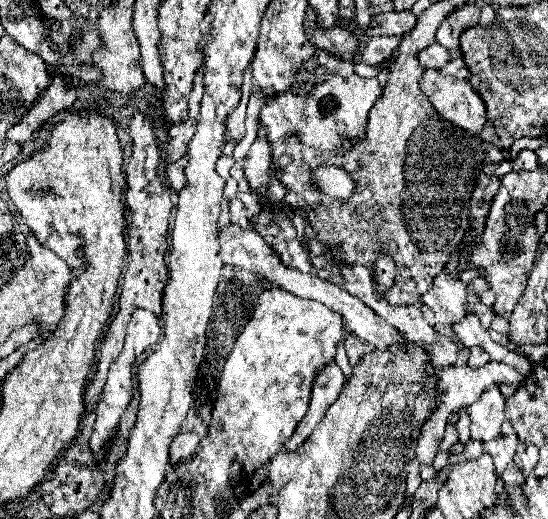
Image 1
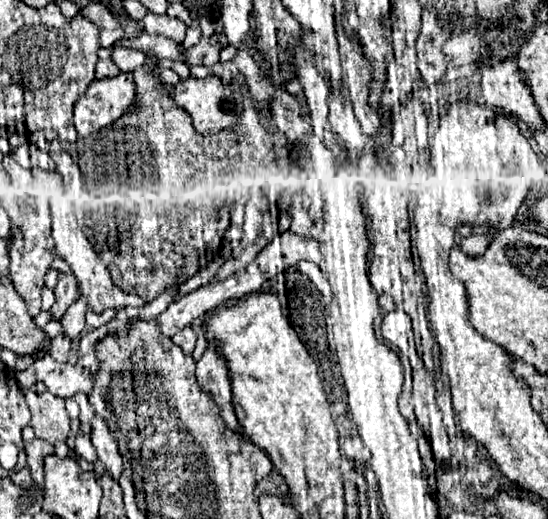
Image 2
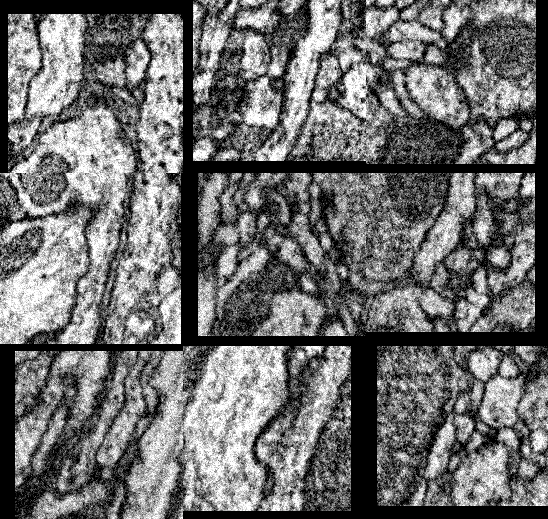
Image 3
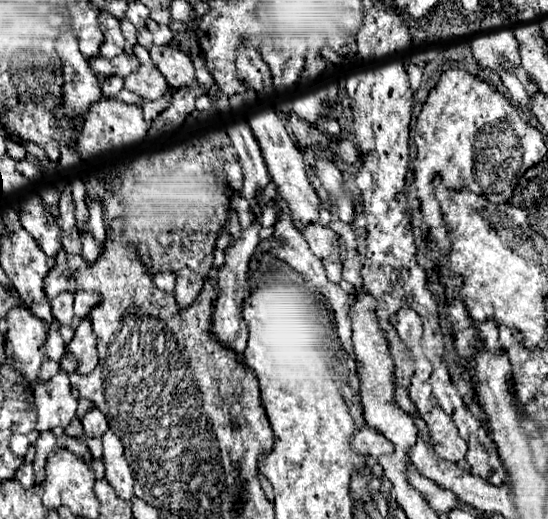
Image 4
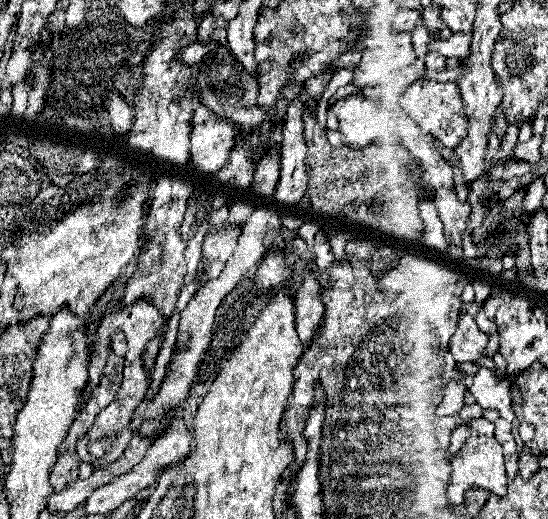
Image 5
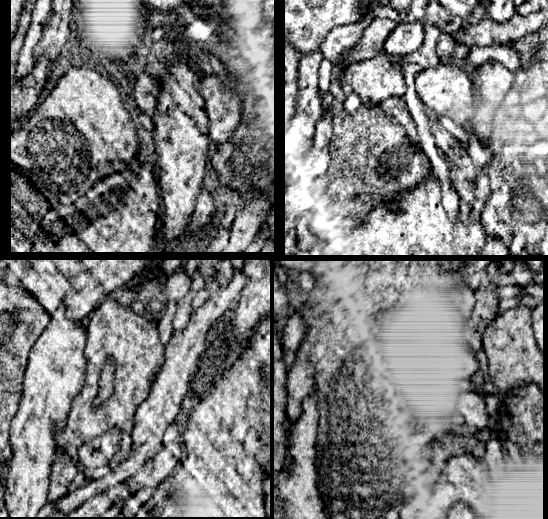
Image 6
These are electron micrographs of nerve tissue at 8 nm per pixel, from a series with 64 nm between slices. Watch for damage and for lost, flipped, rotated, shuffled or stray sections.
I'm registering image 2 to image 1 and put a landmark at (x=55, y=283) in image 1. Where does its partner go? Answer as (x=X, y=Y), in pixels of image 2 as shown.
(x=483, y=283)

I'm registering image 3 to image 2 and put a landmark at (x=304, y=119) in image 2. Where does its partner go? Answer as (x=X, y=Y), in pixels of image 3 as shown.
(x=262, y=107)

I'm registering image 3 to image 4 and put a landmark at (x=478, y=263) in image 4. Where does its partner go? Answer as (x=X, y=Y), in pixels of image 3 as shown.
(x=64, y=268)

